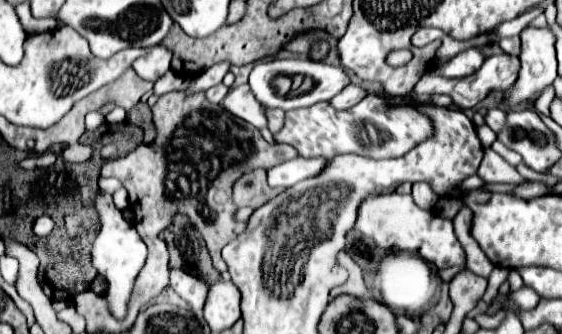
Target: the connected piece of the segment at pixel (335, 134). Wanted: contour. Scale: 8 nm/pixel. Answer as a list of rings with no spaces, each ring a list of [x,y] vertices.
[[[369,95],[351,109],[337,111],[329,103],[315,103],[305,109],[287,111],[283,129],[275,135],[277,143],[293,145],[303,157],[335,157],[341,153],[359,153],[373,159],[401,157],[409,149],[435,133],[429,115],[413,105],[389,105],[379,95]]]

